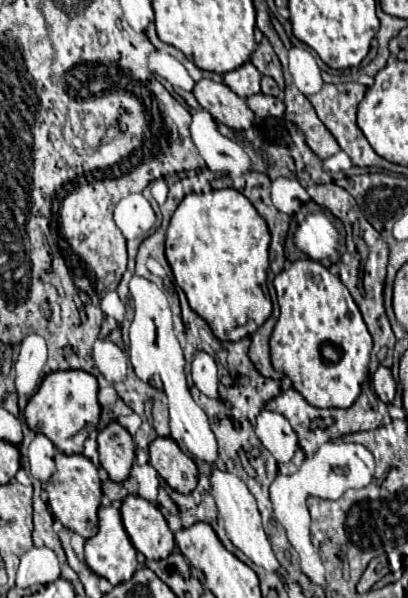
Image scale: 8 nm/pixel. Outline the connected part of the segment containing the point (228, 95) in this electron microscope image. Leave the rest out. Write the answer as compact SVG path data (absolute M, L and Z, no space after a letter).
M199 80L193 88L193 94L201 108L207 110L219 124L225 124L233 130L249 130L253 126L253 112L229 86L213 80Z

